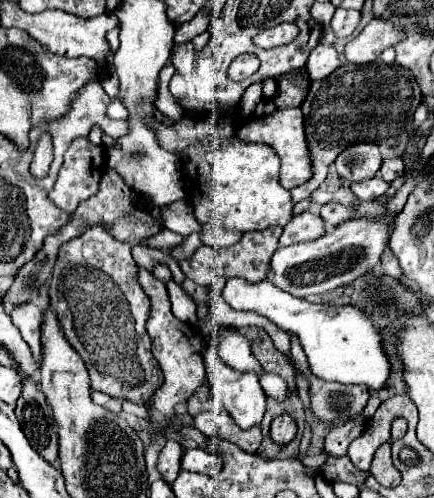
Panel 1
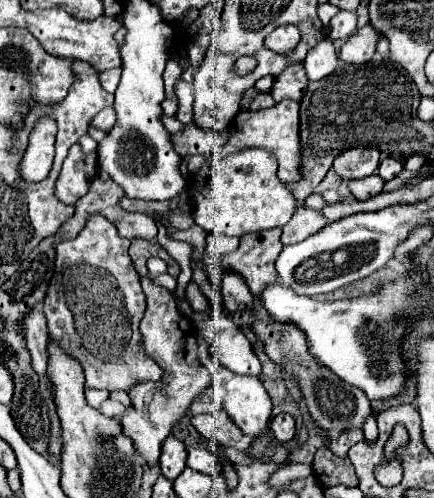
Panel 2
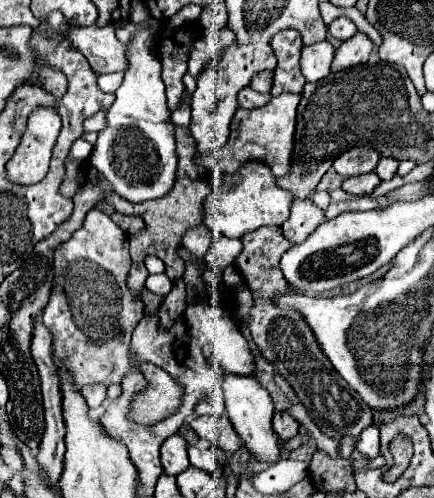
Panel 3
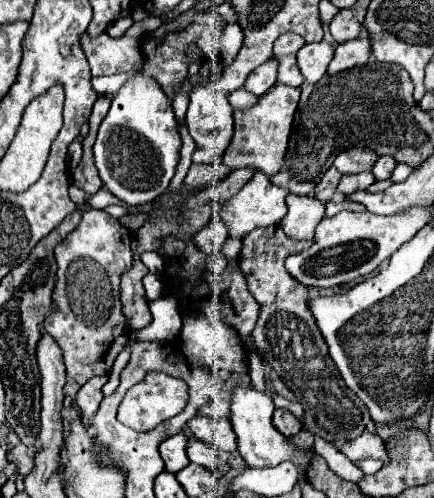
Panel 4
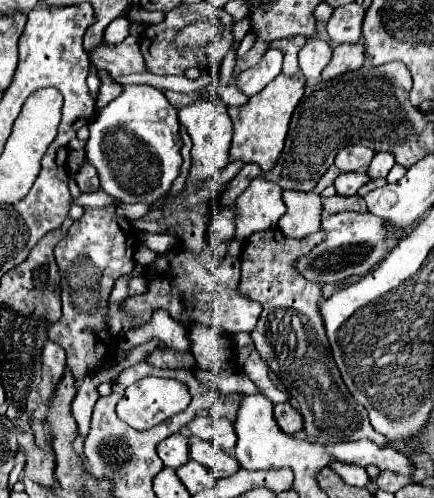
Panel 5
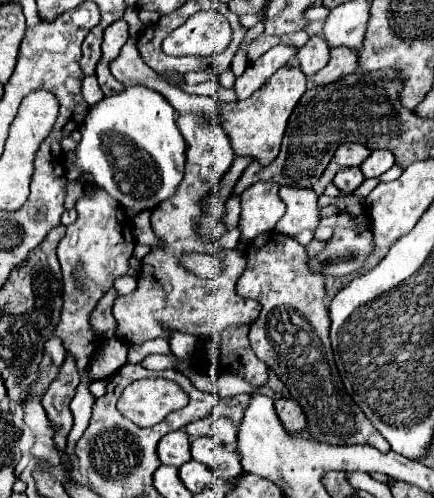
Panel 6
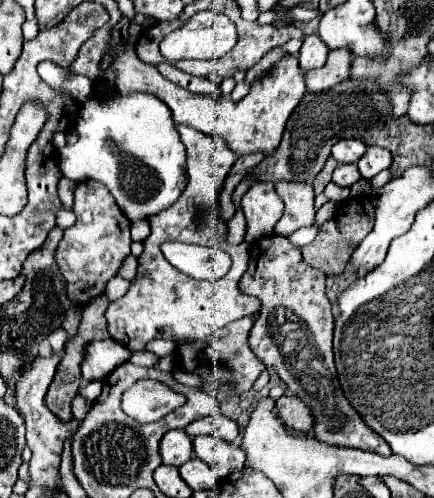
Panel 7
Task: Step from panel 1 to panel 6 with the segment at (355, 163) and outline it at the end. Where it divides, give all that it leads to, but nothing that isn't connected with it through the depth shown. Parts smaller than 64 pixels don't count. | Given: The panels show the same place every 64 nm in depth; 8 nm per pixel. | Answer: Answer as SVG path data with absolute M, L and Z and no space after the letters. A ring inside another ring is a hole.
M340 144L336 154L334 154L334 162L340 168L352 168L352 166L360 166L366 158L370 156L370 150L362 144Z

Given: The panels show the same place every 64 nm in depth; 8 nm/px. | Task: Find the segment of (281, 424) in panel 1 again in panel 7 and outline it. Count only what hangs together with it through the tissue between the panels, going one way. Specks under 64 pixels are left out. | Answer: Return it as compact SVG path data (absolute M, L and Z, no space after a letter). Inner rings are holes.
M280 396L276 400L276 410L278 410L278 416L284 422L284 426L290 428L290 430L308 432L312 428L312 424L314 424L312 412L296 396Z

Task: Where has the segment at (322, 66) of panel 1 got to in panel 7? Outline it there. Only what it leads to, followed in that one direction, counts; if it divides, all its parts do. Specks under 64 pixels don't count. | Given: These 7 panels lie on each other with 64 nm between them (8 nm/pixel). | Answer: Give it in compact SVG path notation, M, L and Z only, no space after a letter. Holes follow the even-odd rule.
M316 34L306 36L304 42L302 42L302 48L298 52L298 62L300 62L302 72L308 72L308 70L324 66L328 52L330 52L330 48Z

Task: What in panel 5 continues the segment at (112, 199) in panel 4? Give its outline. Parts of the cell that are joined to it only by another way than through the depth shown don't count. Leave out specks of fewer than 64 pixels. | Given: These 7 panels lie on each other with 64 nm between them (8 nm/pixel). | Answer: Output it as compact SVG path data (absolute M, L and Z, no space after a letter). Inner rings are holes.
M100 189L93 193L82 193L77 198L73 198L72 203L80 204L83 207L103 207L109 204L118 204L119 201Z

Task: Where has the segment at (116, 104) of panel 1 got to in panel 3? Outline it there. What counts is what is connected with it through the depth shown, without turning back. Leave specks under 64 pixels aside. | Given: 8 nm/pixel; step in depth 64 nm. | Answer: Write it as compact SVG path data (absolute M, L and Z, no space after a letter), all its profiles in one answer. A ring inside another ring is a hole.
M100 110L83 124L84 132L99 132L106 127L106 111Z

